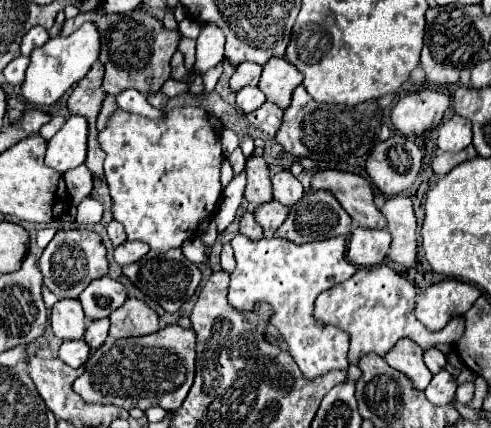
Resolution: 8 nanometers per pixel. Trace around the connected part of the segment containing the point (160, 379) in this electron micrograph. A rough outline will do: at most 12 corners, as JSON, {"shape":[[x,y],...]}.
{"shape":[[195,332],[107,340],[75,380],[87,404],[177,410]]}

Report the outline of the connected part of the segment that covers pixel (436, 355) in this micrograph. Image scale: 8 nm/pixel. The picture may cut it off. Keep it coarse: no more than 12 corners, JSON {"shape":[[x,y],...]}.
{"shape":[[437,348],[423,352],[423,360],[433,374],[447,364]]}

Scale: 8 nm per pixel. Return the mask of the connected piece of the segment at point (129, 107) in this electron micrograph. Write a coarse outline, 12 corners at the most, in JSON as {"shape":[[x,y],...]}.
{"shape":[[125,90],[115,96],[117,106],[147,118],[161,118],[137,90]]}

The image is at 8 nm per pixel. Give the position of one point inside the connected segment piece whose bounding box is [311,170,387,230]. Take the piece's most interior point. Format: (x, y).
(354, 193)

